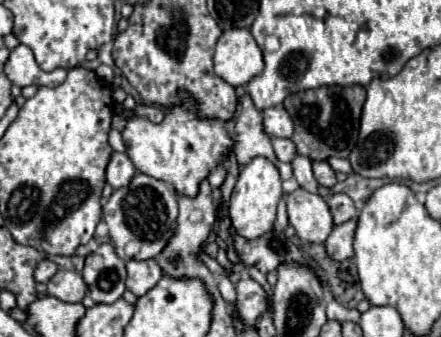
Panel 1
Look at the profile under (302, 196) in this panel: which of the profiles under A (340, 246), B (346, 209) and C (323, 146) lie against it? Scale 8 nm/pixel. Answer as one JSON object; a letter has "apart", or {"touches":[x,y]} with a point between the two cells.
{"A":{"touches":[329,234]},"B":{"touches":[330,210]},"C":"apart"}

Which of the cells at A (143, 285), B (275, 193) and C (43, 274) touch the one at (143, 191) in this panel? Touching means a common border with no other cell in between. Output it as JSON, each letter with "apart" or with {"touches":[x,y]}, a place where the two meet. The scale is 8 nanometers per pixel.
{"A":{"touches":[146,259]},"B":"apart","C":"apart"}

